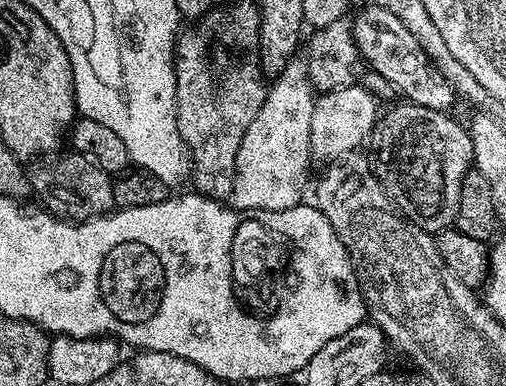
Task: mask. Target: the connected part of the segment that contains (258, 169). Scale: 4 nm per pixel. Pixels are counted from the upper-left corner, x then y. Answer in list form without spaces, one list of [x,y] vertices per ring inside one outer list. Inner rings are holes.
[[[306,59],[290,60],[285,70],[268,87],[265,102],[261,110],[257,110],[257,118],[249,122],[249,130],[245,130],[245,138],[241,138],[230,198],[234,207],[245,212],[272,212],[289,210],[304,203],[303,191],[309,188],[307,167],[313,164],[311,131],[316,95],[307,77]]]

